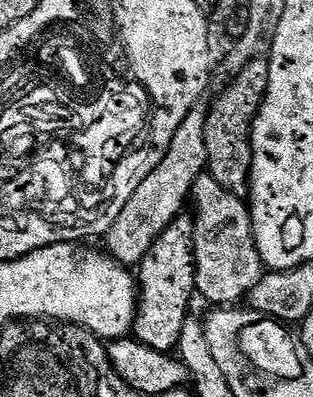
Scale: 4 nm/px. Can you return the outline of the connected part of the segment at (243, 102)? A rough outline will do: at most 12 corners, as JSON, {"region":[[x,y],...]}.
{"region":[[270,62],[248,63],[204,123],[212,179],[250,195],[256,115]]}

